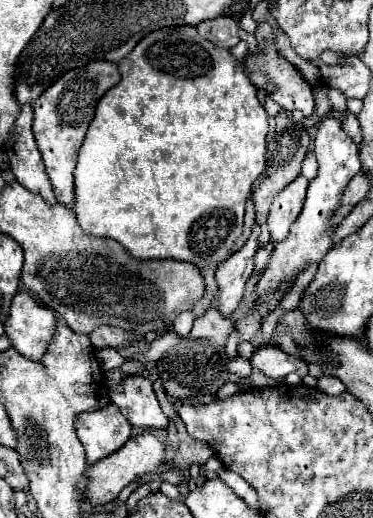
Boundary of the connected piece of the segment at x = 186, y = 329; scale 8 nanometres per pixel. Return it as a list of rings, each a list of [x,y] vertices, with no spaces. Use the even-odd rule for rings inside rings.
[[[185,311],[179,314],[173,323],[172,330],[179,336],[186,336],[190,333],[195,315],[192,311]]]

